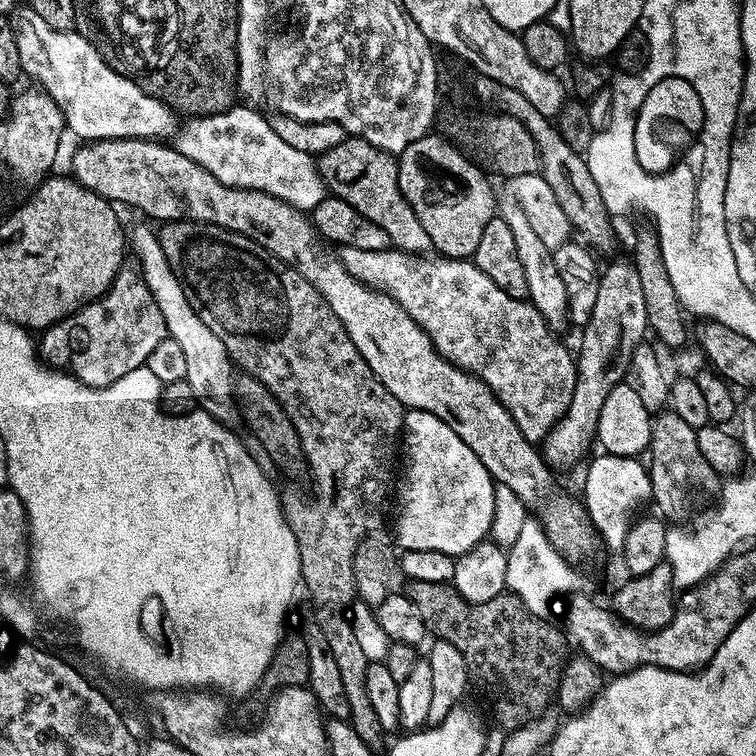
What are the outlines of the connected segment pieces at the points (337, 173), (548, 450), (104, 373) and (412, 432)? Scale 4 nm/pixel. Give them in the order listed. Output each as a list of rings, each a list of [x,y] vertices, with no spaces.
[[[345,138],[338,142],[338,146],[319,156],[318,169],[325,189],[354,206],[358,214],[370,218],[370,222],[382,226],[393,249],[413,254],[428,254],[433,251],[430,234],[422,230],[422,222],[418,222],[410,202],[406,202],[398,186],[398,160],[393,153],[383,152],[359,138]]]
[[[630,262],[624,264],[612,264],[601,271],[598,282],[598,299],[594,302],[594,314],[590,314],[588,323],[583,325],[584,341],[580,344],[580,356],[575,357],[576,361],[576,385],[570,406],[566,414],[553,424],[551,430],[542,441],[542,455],[549,468],[559,470],[576,464],[584,456],[584,451],[593,446],[598,426],[598,416],[601,413],[602,404],[610,390],[621,384],[630,366],[631,355],[636,347],[645,339],[648,327],[648,311],[646,301],[642,298],[642,282],[638,279],[638,270]]]
[[[131,267],[121,268],[108,291],[100,299],[81,308],[75,316],[68,316],[60,323],[43,329],[41,336],[44,337],[38,340],[38,352],[45,364],[75,376],[91,388],[110,386],[118,378],[122,378],[122,374],[130,374],[147,365],[154,346],[169,339],[168,327],[162,318],[162,310],[158,310],[158,302],[154,302],[154,294],[150,294],[146,286],[144,277],[135,267]]]
[[[409,408],[404,413],[402,444],[408,447],[408,465],[404,468],[404,485],[400,488],[400,509],[396,512],[397,549],[438,550],[453,558],[469,552],[475,544],[489,535],[494,514],[495,483],[492,475],[478,462],[478,454],[434,414],[426,410]]]

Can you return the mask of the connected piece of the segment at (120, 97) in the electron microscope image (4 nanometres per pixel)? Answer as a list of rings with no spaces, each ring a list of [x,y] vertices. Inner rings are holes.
[[[17,6],[10,13],[14,38],[18,42],[20,71],[29,76],[60,107],[67,131],[84,142],[93,140],[126,140],[129,138],[168,138],[177,131],[178,116],[158,98],[148,96],[127,76],[119,76],[85,36],[73,30],[54,30],[39,14],[27,6]]]

